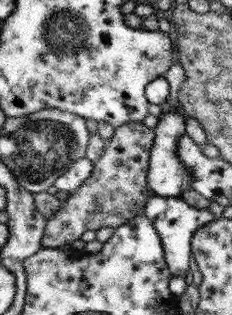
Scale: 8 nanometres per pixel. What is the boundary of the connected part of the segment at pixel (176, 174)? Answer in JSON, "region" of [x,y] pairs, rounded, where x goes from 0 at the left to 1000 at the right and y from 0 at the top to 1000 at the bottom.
{"region":[[[711,333],[703,340],[707,352],[698,352],[698,365],[690,365],[681,394],[664,413],[668,451],[664,470],[651,476],[634,584],[681,622],[780,629],[806,603],[828,600],[828,543],[810,543],[810,533],[793,530],[793,508],[776,505],[767,486],[776,438],[802,425],[793,413],[793,371],[802,375],[802,365],[784,352],[754,352]]]}

